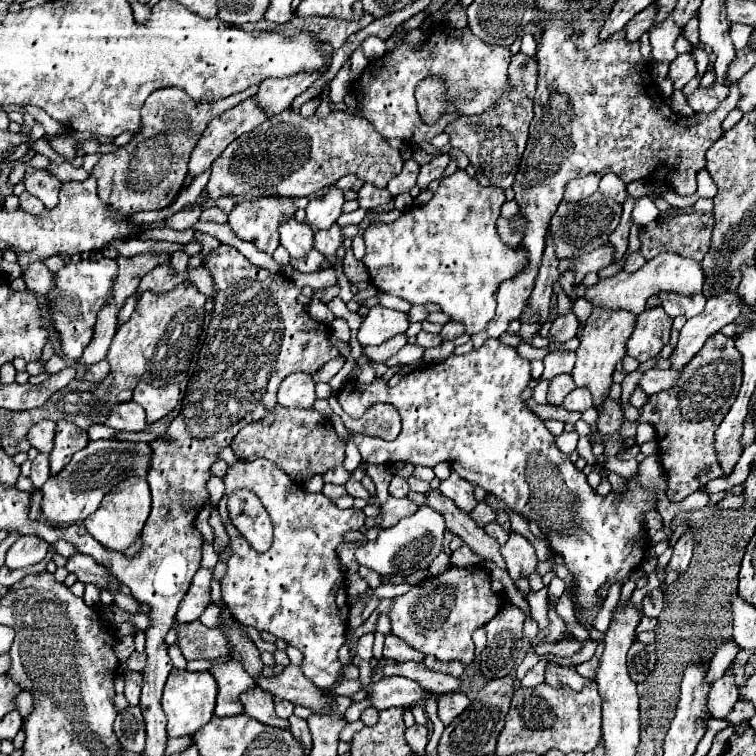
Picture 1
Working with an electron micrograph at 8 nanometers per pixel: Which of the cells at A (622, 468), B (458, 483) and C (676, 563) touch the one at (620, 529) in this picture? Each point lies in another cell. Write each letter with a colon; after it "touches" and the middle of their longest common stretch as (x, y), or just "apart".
A: touches (634, 474)
B: touches (463, 478)
C: apart

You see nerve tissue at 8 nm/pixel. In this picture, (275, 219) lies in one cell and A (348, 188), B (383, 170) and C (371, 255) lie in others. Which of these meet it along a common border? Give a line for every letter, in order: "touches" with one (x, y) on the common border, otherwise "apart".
A: apart
B: touches (266, 196)
C: apart

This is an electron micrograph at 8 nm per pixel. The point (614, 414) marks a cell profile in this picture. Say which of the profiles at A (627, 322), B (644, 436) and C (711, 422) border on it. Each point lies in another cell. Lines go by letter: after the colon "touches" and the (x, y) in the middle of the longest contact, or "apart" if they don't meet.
A: touches (603, 401)
B: apart
C: touches (619, 428)

